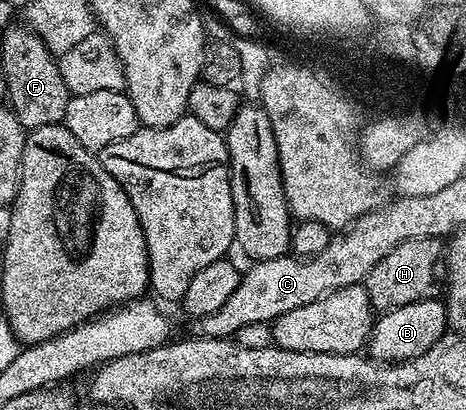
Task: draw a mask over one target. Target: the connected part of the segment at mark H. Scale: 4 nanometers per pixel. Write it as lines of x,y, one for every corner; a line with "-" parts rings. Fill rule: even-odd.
412,238
403,244
396,246
375,268
371,268
368,278
363,285
369,292
369,299
374,311
384,312
403,308
407,304
415,304
419,300
430,297
431,292
437,286
437,261
443,254
443,242
441,238
422,239

